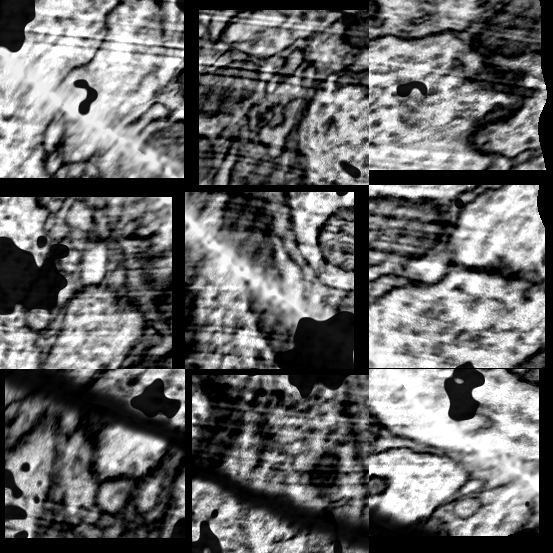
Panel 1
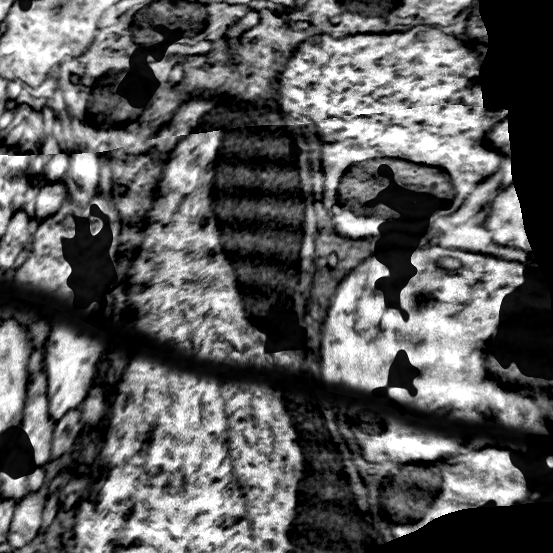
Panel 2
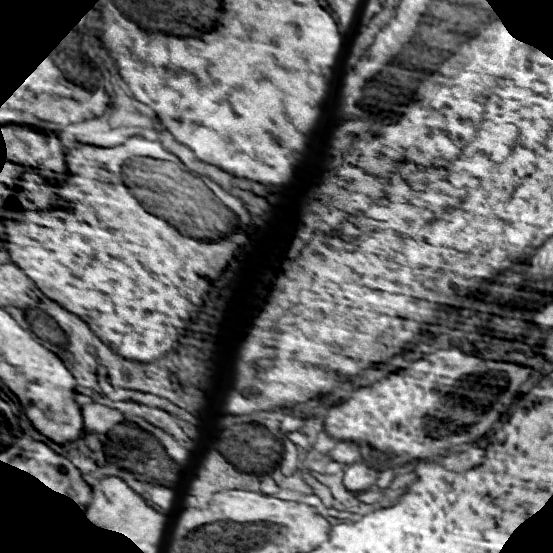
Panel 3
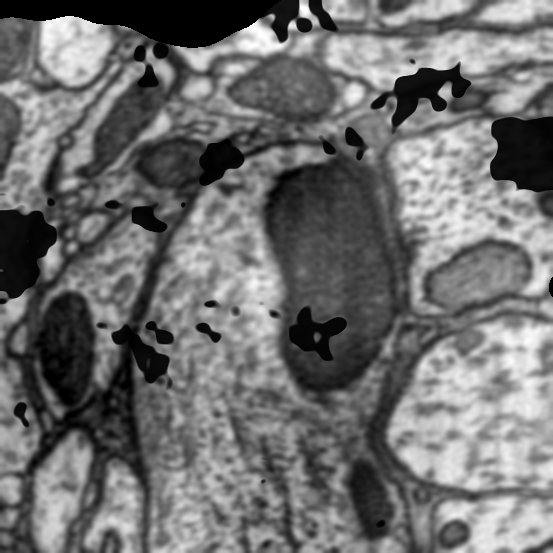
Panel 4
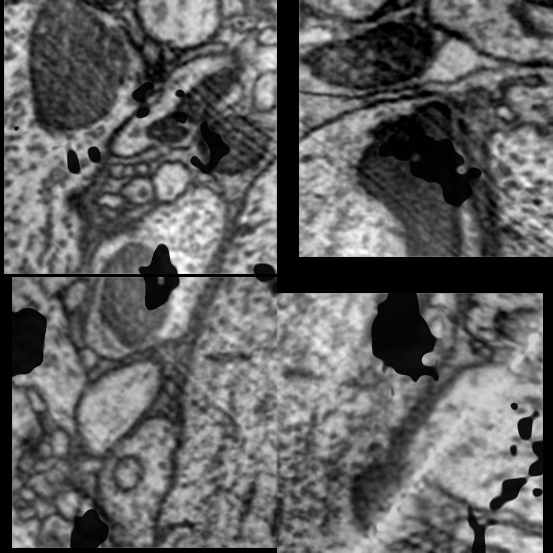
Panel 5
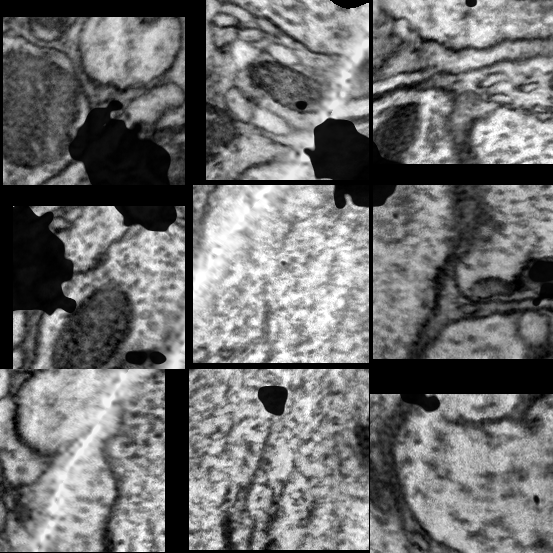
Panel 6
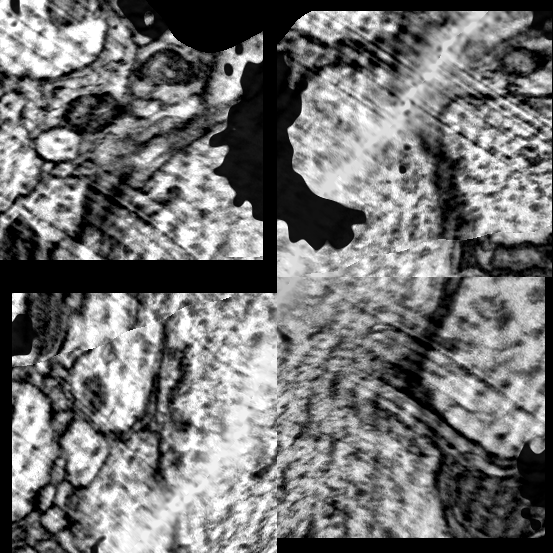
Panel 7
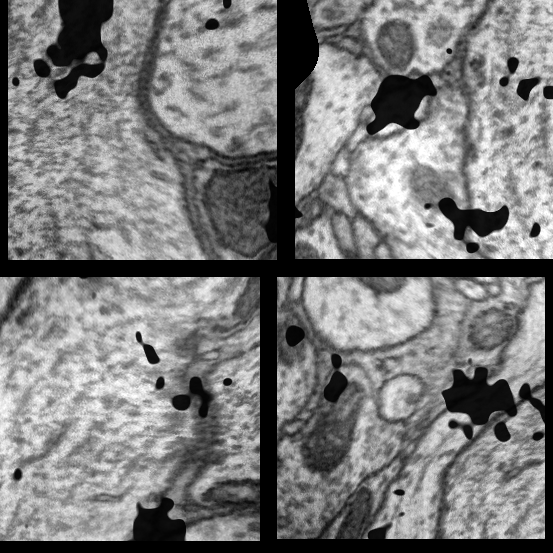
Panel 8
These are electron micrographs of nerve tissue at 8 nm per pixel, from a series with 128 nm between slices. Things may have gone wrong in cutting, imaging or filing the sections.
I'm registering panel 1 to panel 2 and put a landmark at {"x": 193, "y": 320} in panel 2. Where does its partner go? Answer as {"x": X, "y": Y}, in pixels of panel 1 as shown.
{"x": 248, "y": 384}

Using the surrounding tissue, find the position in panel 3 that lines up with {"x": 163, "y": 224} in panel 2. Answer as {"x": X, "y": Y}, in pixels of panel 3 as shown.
{"x": 325, "y": 357}

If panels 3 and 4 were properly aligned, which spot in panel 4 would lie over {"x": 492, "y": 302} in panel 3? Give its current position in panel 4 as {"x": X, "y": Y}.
{"x": 134, "y": 456}

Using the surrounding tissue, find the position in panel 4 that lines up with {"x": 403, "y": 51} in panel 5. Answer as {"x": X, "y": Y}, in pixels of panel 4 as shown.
{"x": 298, "y": 85}

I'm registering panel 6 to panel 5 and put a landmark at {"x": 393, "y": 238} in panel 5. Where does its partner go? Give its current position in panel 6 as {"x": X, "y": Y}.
{"x": 345, "y": 252}

